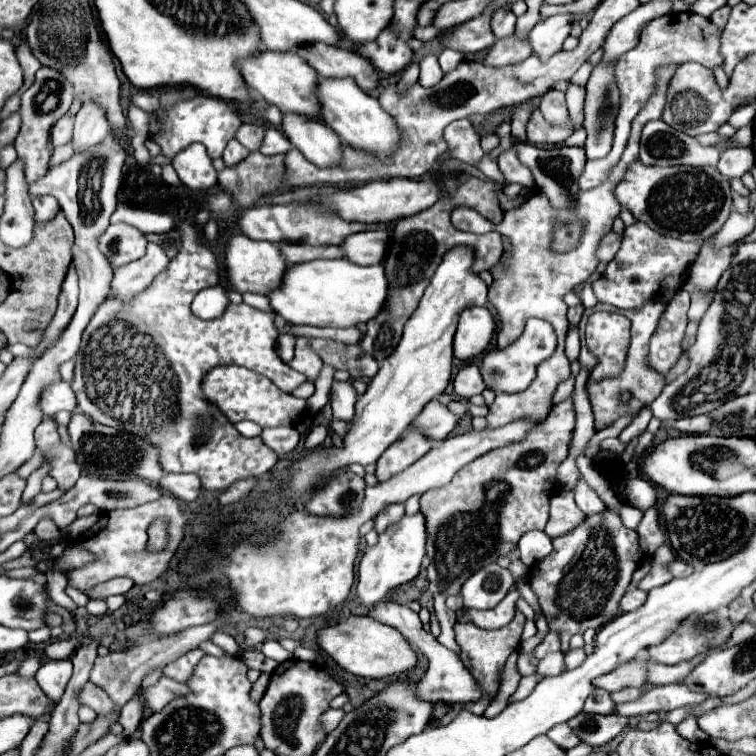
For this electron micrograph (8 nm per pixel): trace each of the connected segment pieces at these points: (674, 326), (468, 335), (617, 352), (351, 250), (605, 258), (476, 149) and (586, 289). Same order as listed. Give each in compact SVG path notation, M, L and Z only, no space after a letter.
M680 290L668 304L666 304L666 310L652 334L652 340L650 340L650 366L656 366L658 372L668 372L680 358L682 354L682 338L684 338L684 330L686 330L686 312L688 312L688 306L690 306L690 294L686 290Z
M466 308L460 314L454 335L454 356L458 360L472 360L486 352L496 332L494 314L488 308Z
M594 312L586 324L586 344L598 358L592 370L594 380L614 376L626 362L626 348L630 344L628 318L616 312Z
M376 230L376 232L358 232L346 238L342 248L346 250L346 258L352 262L358 262L360 266L380 264L384 260L384 254L388 250L390 232L388 230Z
M614 230L606 232L606 234L602 236L598 248L596 248L596 258L598 258L600 262L606 262L606 264L608 264L608 262L616 256L616 252L620 250L622 240L624 240L624 234L622 234L622 232L614 232Z
M456 120L446 126L444 138L448 142L448 154L460 162L476 166L484 152L480 148L480 138L474 138L474 128L470 120Z
M594 272L594 274L592 274L592 276L582 284L581 300L585 308L591 308L598 304L598 300L591 288L592 282L598 278L600 278L600 275L597 272Z

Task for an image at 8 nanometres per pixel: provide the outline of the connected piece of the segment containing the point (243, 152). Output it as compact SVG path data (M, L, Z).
M230 140L228 142L228 146L226 146L226 150L224 150L224 162L226 162L226 166L236 166L238 162L242 162L246 156L250 154L250 150L246 150L238 140Z

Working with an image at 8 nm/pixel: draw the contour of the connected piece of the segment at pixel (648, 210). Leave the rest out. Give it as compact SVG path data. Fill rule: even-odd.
M638 160L630 164L626 176L616 186L616 198L634 214L636 220L646 222L660 234L680 240L706 240L726 222L730 214L728 202L732 202L732 188L728 178L712 166L656 168Z

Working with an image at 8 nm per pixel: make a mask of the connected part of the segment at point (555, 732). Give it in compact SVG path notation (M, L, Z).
M558 724L558 726L554 726L546 736L548 736L554 744L562 746L564 750L574 748L576 744L580 744L580 740L574 736L574 732L570 730L570 726L568 726L568 724Z

